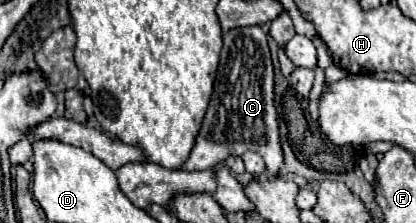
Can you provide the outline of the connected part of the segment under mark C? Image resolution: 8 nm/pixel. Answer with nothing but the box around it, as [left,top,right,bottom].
[182,26,284,176]

